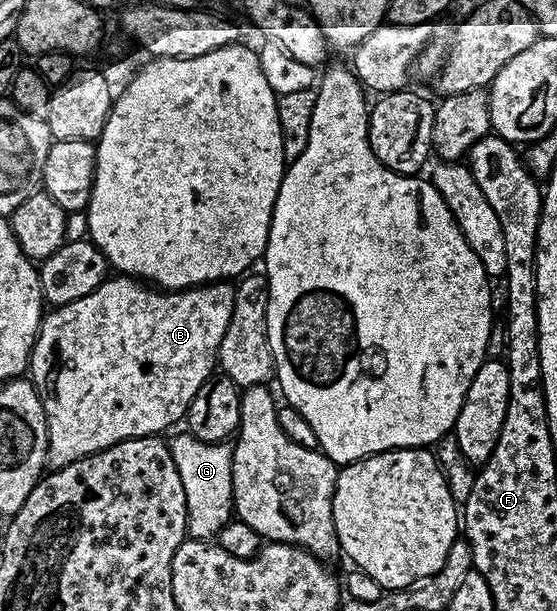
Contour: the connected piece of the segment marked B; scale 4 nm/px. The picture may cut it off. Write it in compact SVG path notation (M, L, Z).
M109 276L99 284L99 288L95 288L95 292L87 292L87 296L79 296L79 300L71 300L71 304L63 304L50 309L42 317L41 331L38 332L33 345L28 368L31 381L37 387L37 394L45 409L45 417L49 420L48 465L53 470L58 470L89 454L98 454L101 450L111 448L123 440L160 435L165 432L161 430L175 425L180 418L182 421L189 413L189 405L195 392L199 392L199 388L203 388L203 384L209 379L210 374L214 373L215 367L218 365L217 353L221 347L223 332L227 332L227 324L231 320L231 312L234 308L235 289L225 280L206 282L203 286L192 286L189 290L164 291L136 278Z

